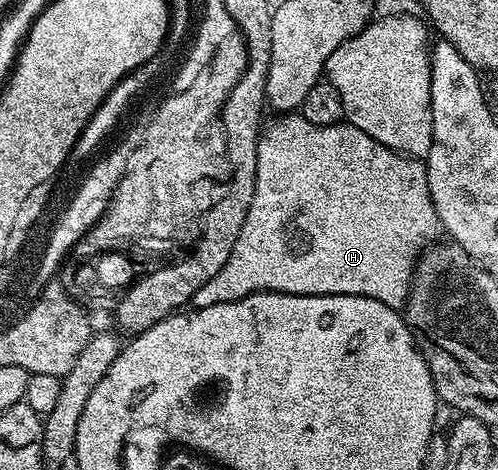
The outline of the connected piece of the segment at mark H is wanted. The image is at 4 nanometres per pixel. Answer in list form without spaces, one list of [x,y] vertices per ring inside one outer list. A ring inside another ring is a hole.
[[[282,115],[274,126],[265,130],[258,143],[258,166],[256,167],[256,195],[252,199],[252,207],[248,207],[248,219],[244,219],[244,227],[236,239],[236,247],[232,247],[232,255],[228,255],[228,263],[200,291],[196,291],[192,302],[193,308],[203,309],[216,303],[232,303],[244,299],[253,293],[291,293],[305,297],[323,297],[329,293],[343,293],[357,297],[371,297],[388,307],[401,310],[410,293],[410,282],[414,280],[414,267],[424,250],[439,240],[440,226],[436,207],[428,191],[428,175],[425,164],[419,158],[405,156],[396,150],[389,149],[376,139],[370,138],[364,131],[343,123],[320,127],[308,123],[300,115]]]

